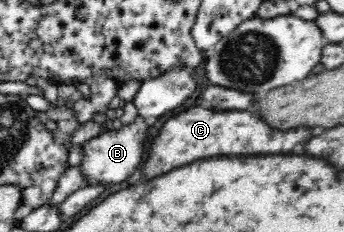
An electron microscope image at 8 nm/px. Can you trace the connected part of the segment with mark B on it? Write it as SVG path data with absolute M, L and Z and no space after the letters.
M138 115L134 121L123 124L120 129L108 130L85 143L83 145L85 155L80 166L82 174L88 178L88 183L122 183L122 181L126 181L136 171L136 167L142 163L151 122Z

